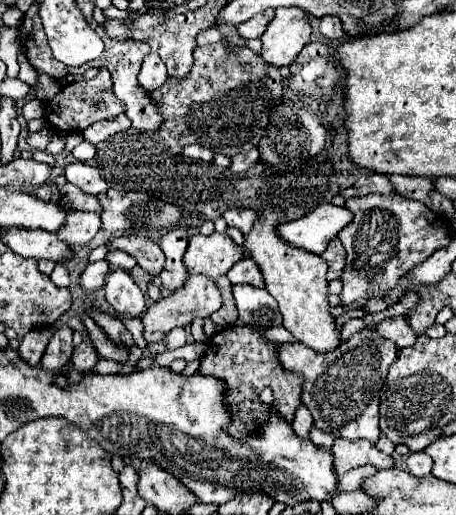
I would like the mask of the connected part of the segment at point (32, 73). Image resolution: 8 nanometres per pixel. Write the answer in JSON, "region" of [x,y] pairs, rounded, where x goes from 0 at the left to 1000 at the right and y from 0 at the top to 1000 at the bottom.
{"region":[[[50,91],[42,95],[42,103],[37,103],[37,107],[42,107],[42,115],[37,115],[37,118],[42,118],[42,126],[46,126],[42,153],[46,153],[46,157],[55,157],[59,165],[68,165],[68,169],[77,173],[77,169],[81,169],[81,138],[77,138],[77,134],[68,130],[68,122],[59,118],[59,107],[55,107],[55,95],[50,95]]]}

